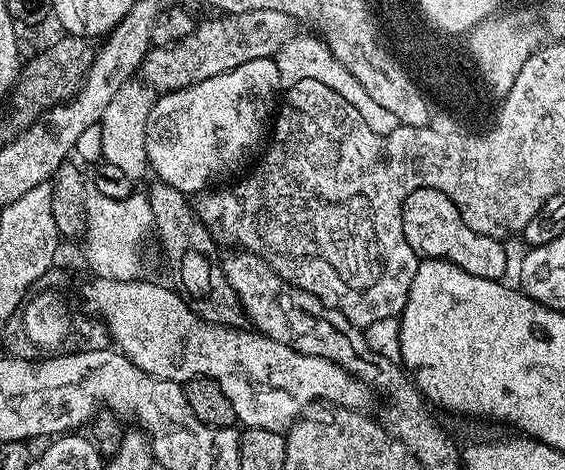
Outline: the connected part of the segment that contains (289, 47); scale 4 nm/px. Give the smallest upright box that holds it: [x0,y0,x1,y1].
[273,34,400,135]

